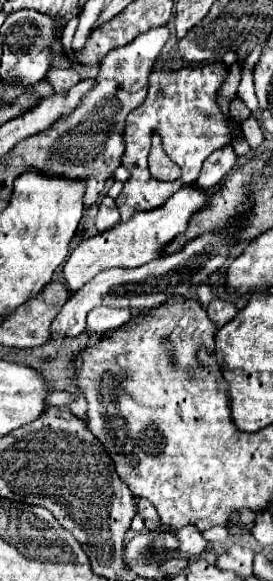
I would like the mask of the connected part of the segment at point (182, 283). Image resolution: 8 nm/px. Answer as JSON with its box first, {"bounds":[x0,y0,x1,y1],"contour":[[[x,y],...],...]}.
{"bounds":[54,233,234,337],"contour":[[[206,233],[202,237],[192,239],[180,253],[166,255],[166,257],[156,257],[140,267],[134,269],[112,269],[96,275],[88,285],[84,285],[78,293],[74,293],[64,309],[58,313],[56,323],[54,323],[54,333],[58,335],[68,335],[76,337],[86,331],[86,315],[100,305],[108,307],[130,307],[130,309],[140,309],[140,307],[158,307],[162,305],[170,295],[186,295],[190,289],[198,287],[202,281],[208,279],[218,267],[228,259],[228,251],[234,245],[234,233]]]}

